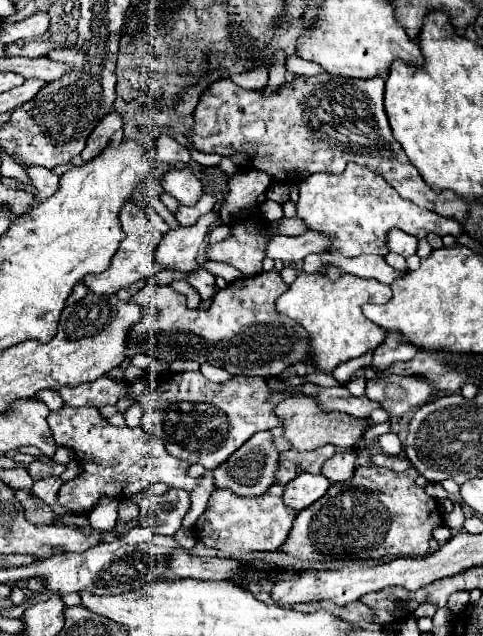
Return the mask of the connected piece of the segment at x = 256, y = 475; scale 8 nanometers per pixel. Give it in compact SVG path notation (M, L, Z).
M269 430L257 432L237 452L233 452L233 456L229 460L225 460L225 464L221 464L221 468L213 470L215 486L229 488L231 492L235 492L239 496L261 496L273 484L273 476L277 470L277 456L279 456L279 452L273 446L271 432Z

